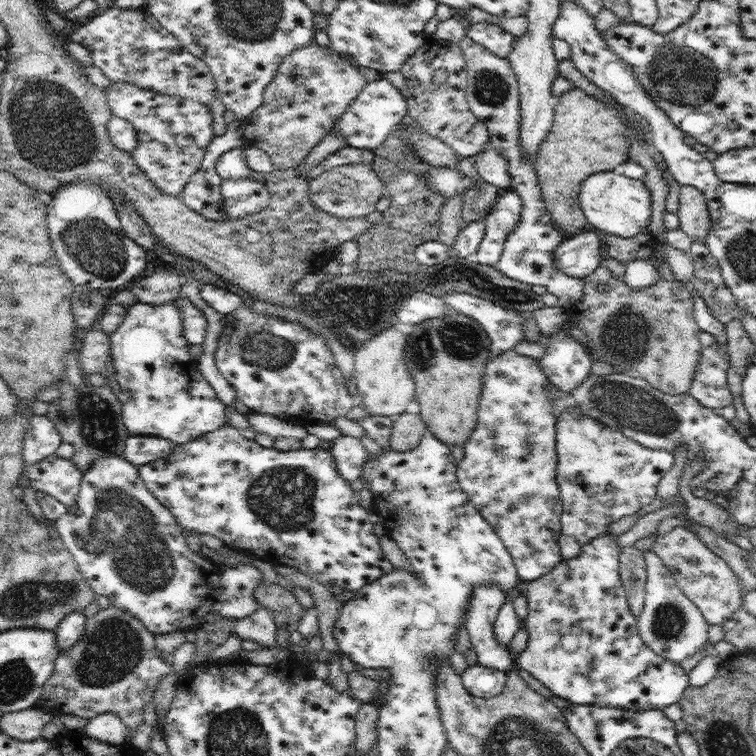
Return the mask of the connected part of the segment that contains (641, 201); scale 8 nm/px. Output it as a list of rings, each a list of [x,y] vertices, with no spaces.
[[[600,172],[582,182],[580,206],[588,224],[621,238],[632,238],[643,232],[651,219],[651,192],[643,180],[627,178],[616,172]]]

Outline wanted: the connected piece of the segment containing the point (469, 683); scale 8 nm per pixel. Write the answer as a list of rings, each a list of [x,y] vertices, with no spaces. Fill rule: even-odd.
[[[476,664],[468,667],[462,674],[461,679],[464,688],[472,696],[480,698],[494,697],[500,694],[506,686],[508,674],[503,671],[488,669]]]

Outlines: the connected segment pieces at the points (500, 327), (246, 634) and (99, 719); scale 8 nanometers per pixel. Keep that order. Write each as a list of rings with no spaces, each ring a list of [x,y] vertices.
[[[446,292],[441,298],[451,310],[474,318],[486,330],[491,340],[491,355],[500,355],[524,340],[525,316],[520,311],[494,304],[491,300],[484,300],[466,292]]]
[[[260,607],[255,614],[235,622],[233,633],[243,640],[254,640],[270,649],[278,646],[276,643],[277,625],[273,615],[265,608]]]
[[[112,712],[98,714],[86,724],[84,734],[92,739],[102,740],[110,744],[120,744],[129,740],[128,728]]]

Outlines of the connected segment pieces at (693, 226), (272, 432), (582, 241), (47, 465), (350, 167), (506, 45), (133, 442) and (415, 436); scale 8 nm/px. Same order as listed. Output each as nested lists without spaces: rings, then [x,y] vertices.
[[[682,185],[679,193],[679,229],[688,234],[693,242],[703,242],[711,231],[706,196],[694,186]]]
[[[249,412],[247,418],[256,432],[268,434],[274,439],[290,438],[301,441],[308,434],[308,430],[302,424],[290,424],[274,415]]]
[[[593,231],[566,237],[553,251],[554,264],[568,276],[585,279],[604,261],[604,249]]]
[[[57,455],[46,456],[36,464],[24,466],[23,473],[29,478],[29,486],[36,491],[46,492],[73,508],[77,499],[83,472],[70,459]]]
[[[344,164],[330,171],[326,170],[313,180],[308,180],[310,200],[313,206],[322,212],[328,212],[336,218],[367,217],[376,210],[378,200],[386,195],[386,188],[382,176],[373,170],[373,166],[358,164]]]
[[[486,22],[470,25],[470,28],[466,31],[466,35],[472,40],[483,44],[494,54],[504,58],[512,52],[512,44],[514,44],[516,38],[501,27]]]
[[[130,435],[124,443],[124,458],[139,467],[158,457],[166,457],[168,453],[172,453],[174,445],[174,442],[160,436]]]
[[[399,414],[393,418],[390,446],[397,455],[416,449],[426,432],[428,428],[420,414]]]

